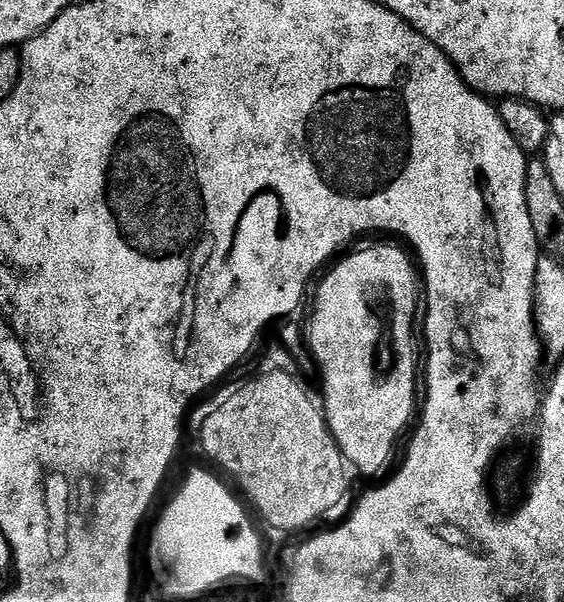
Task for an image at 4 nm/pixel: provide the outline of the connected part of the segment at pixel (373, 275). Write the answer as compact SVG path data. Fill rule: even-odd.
M368 246L365 250L346 255L344 259L341 257L327 271L329 274L319 279L321 282L316 290L316 303L312 306L312 323L306 326L306 345L316 363L324 415L328 417L330 432L349 463L364 474L372 474L368 476L376 476L391 460L392 449L400 433L407 428L412 413L414 418L418 410L416 346L412 343L412 321L418 318L418 270L409 251L404 250L396 246ZM383 298L388 301L388 310L392 313L392 350L396 353L396 359L392 362L392 374L380 378L380 345L384 342L384 318L380 315L380 301Z

